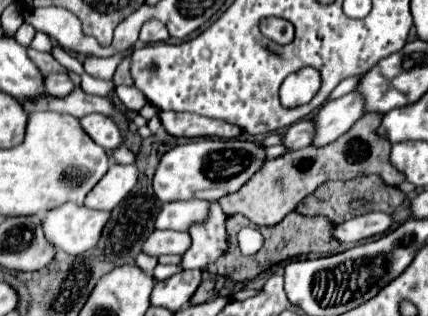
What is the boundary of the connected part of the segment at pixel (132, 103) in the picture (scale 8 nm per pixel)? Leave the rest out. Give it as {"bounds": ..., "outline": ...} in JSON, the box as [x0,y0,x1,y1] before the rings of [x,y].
{"bounds":[115,86,147,112],"outline":[[[117,86],[115,92],[117,92],[117,96],[121,98],[121,102],[125,104],[127,110],[137,112],[147,102],[147,98],[143,96],[143,92],[137,86]]]}

